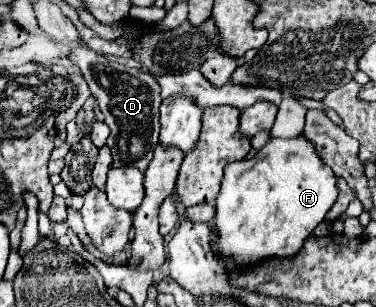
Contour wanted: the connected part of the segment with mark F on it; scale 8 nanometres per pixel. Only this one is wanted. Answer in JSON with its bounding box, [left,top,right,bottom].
[213,135,337,271]

